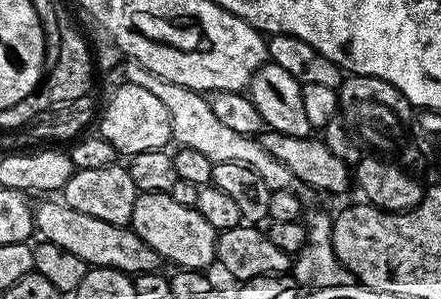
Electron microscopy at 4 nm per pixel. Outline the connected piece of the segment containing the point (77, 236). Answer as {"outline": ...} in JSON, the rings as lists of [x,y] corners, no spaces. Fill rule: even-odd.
{"outline":[[[61,200],[37,203],[34,224],[37,233],[42,234],[45,241],[60,244],[60,248],[80,256],[80,260],[84,260],[87,267],[107,266],[109,270],[121,270],[123,274],[131,276],[163,269],[164,259],[158,255],[156,248],[144,244],[144,240],[140,240],[140,236],[136,236],[136,232],[129,226],[117,226],[108,224],[108,220],[96,220],[96,216],[76,212],[76,208]]]}

